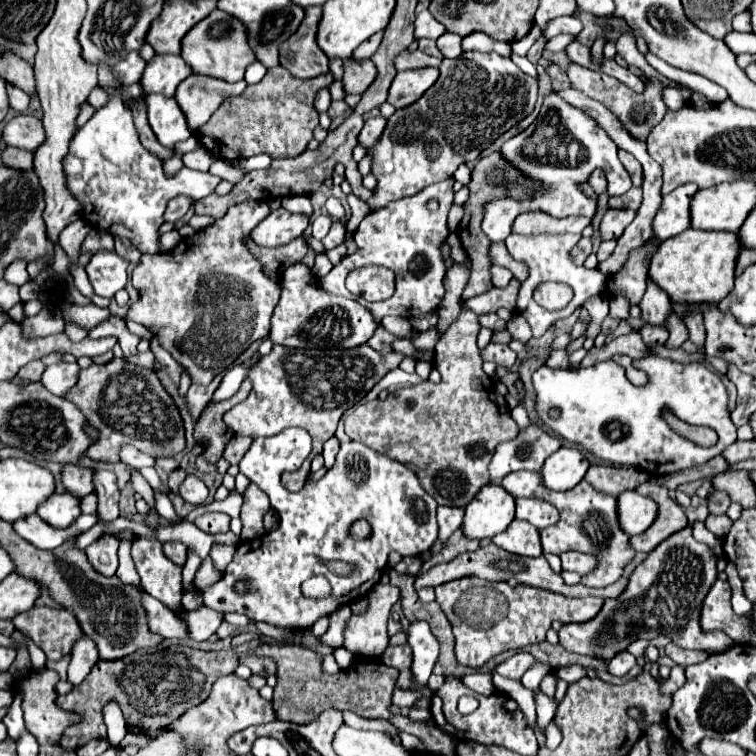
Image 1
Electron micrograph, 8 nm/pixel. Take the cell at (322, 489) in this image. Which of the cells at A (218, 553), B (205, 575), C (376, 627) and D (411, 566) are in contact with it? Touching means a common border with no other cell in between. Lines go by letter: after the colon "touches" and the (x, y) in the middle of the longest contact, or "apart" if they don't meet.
A: touches (231, 562)
B: touches (212, 583)
C: touches (372, 588)
D: touches (411, 555)

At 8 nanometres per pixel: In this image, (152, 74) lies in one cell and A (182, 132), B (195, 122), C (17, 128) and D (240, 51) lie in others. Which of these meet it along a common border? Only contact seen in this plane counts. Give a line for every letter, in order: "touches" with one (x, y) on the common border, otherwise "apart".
A: touches (160, 94)
B: touches (180, 82)
C: apart
D: touches (186, 64)

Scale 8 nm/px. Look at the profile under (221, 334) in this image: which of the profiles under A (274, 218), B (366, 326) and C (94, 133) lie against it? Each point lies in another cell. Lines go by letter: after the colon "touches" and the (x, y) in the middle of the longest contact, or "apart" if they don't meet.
A: touches (259, 222)
B: touches (274, 307)
C: touches (150, 253)

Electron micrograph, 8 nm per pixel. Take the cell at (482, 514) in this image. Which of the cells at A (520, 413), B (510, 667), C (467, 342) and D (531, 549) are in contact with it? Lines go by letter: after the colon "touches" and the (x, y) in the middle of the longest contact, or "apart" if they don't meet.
A: apart
B: apart
C: touches (470, 502)
D: touches (504, 529)

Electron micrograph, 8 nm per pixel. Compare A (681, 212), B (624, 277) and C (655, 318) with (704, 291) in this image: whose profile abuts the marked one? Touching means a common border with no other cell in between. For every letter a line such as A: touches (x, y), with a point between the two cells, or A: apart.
A: touches (676, 234)
B: touches (650, 259)
C: touches (660, 288)

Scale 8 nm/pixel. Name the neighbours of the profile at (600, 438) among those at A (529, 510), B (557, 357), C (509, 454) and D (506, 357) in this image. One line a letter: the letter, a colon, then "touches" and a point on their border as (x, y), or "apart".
A: apart
B: touches (555, 368)
C: touches (557, 437)
D: apart

